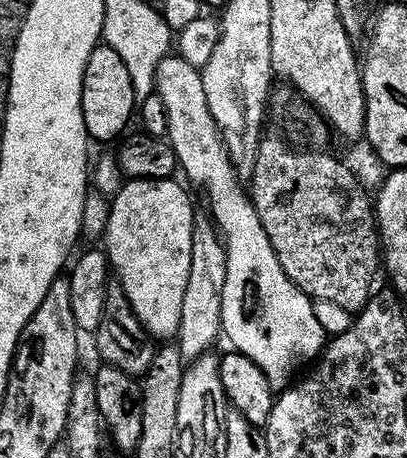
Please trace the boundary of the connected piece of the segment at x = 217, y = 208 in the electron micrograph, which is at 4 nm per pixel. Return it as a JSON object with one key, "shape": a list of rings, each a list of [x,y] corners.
{"shape":[[[166,56],[159,63],[156,74],[155,92],[163,98],[167,108],[167,141],[173,145],[178,167],[197,186],[205,189],[209,197],[208,213],[213,225],[225,244],[227,256],[227,280],[223,280],[223,308],[221,309],[221,334],[230,343],[232,349],[238,350],[243,356],[255,360],[259,368],[274,384],[285,384],[290,381],[296,366],[304,362],[312,363],[325,349],[327,335],[323,324],[315,320],[313,311],[314,299],[304,294],[289,279],[287,272],[279,264],[279,256],[275,256],[275,248],[271,248],[271,240],[267,240],[267,232],[263,232],[263,224],[259,224],[259,216],[253,207],[253,199],[247,193],[234,170],[227,148],[223,144],[220,132],[217,131],[215,120],[211,116],[211,108],[207,108],[207,95],[203,92],[201,71],[180,56]]]}

